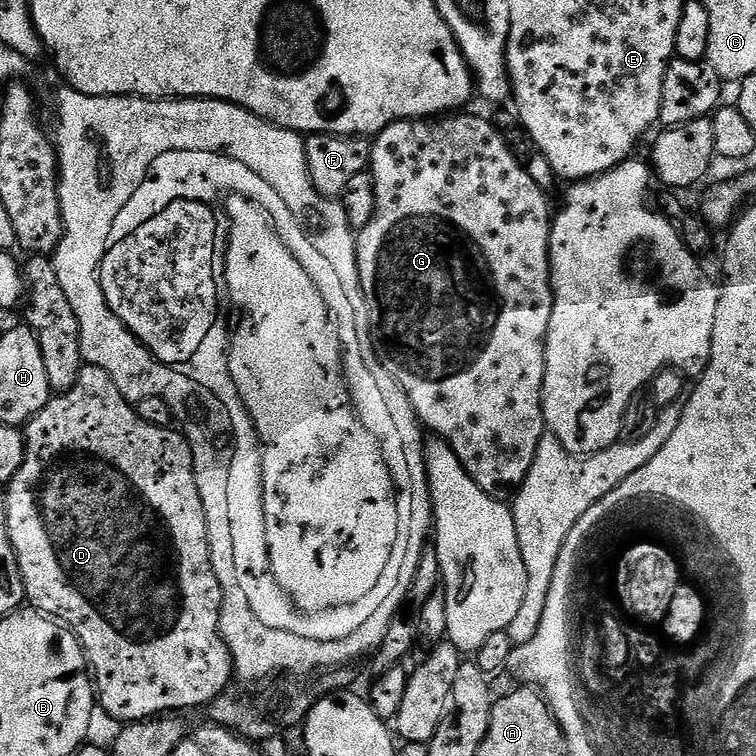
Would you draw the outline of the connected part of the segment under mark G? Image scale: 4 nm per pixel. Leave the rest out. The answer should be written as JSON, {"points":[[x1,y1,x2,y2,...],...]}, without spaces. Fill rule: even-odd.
{"points":[[448,114,443,118,422,120,399,120,382,130,372,140,372,163,370,171,374,182,374,218,356,236,358,278,361,280,361,294,366,302,363,319,368,323,367,339,382,366,402,386,406,398,416,411,416,419,445,440,458,454,458,462,478,482,486,494,496,500,507,501,515,497,522,486,534,454,546,435,544,407,541,394,544,393,544,347,552,313,552,271,548,265,548,247,553,213,548,212,548,200,536,180,520,165,520,160,508,149,500,132,488,120,480,116]]}

